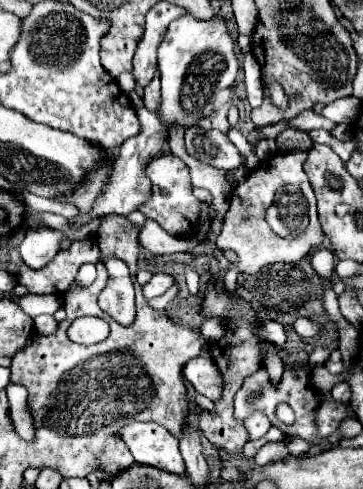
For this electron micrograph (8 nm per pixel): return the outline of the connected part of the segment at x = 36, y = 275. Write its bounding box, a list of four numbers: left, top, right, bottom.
[17,238,101,296]

